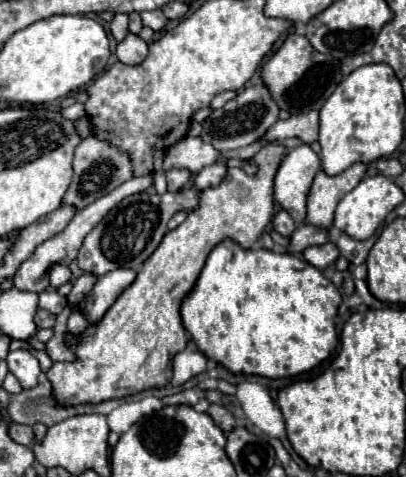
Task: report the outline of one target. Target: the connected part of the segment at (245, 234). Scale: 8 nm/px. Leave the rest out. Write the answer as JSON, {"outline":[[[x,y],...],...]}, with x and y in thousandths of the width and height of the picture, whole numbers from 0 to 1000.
{"outline":[[[685,298],[660,302],[645,310],[626,335],[635,344],[635,365],[611,369],[591,352],[562,352],[557,373],[547,377],[542,390],[512,394],[493,411],[493,432],[458,453],[458,461],[424,486],[404,495],[384,528],[355,549],[350,566],[340,570],[335,587],[325,600],[315,600],[291,629],[266,646],[266,654],[251,662],[246,675],[217,683],[187,721],[182,759],[133,759],[128,771],[113,780],[123,805],[128,805],[128,830],[143,851],[172,855],[192,847],[246,847],[261,839],[281,834],[310,834],[330,830],[350,818],[374,818],[374,813],[399,813],[409,801],[424,792],[424,751],[453,734],[458,725],[458,692],[448,683],[443,667],[443,637],[453,621],[478,604],[502,549],[517,532],[517,524],[542,512],[547,503],[567,499],[586,507],[596,520],[621,520],[660,465],[675,453],[675,419],[670,419],[670,390],[675,390],[675,365],[704,323],[704,310],[690,306]]]}

